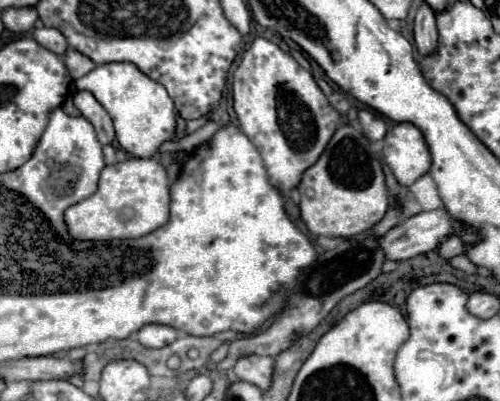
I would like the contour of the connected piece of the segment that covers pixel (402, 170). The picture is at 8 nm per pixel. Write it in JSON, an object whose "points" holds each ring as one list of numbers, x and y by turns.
{"points":[[397,123,385,135,383,159,403,187,411,187,431,167,423,133,413,123]]}

